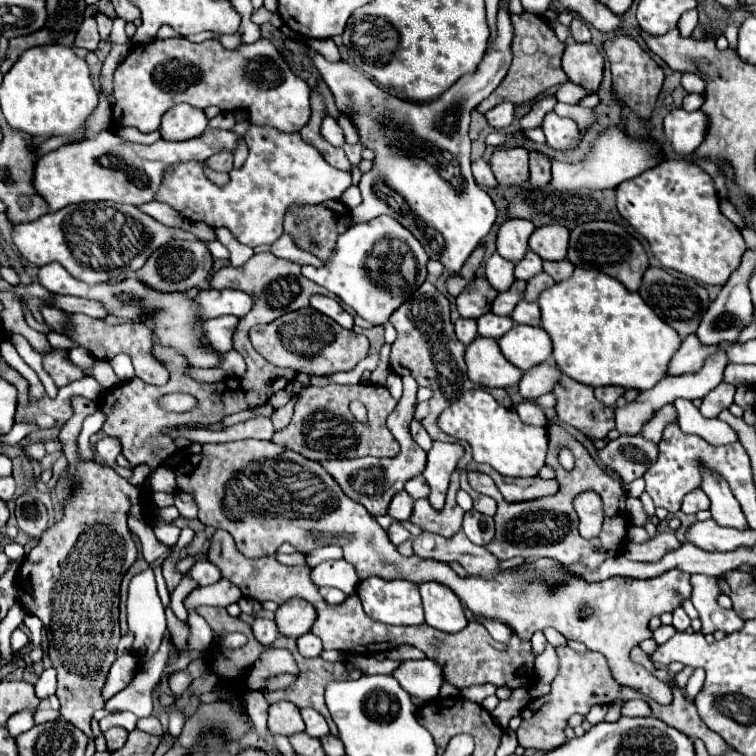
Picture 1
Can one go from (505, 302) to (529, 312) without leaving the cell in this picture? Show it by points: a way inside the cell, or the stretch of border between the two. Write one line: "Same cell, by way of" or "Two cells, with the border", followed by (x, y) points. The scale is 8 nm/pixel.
Two cells, with the border (511, 316), (511, 313), (514, 311), (515, 305), (517, 305), (517, 303), (519, 303), (519, 301), (522, 301), (524, 298)

